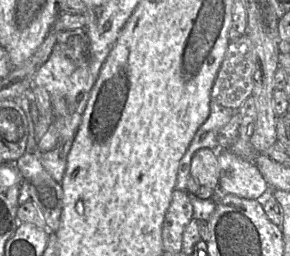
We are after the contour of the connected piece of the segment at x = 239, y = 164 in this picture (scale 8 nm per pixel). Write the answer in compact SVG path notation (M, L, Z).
M217 150L219 185L221 193L257 200L269 185L255 163L236 156L230 150Z

